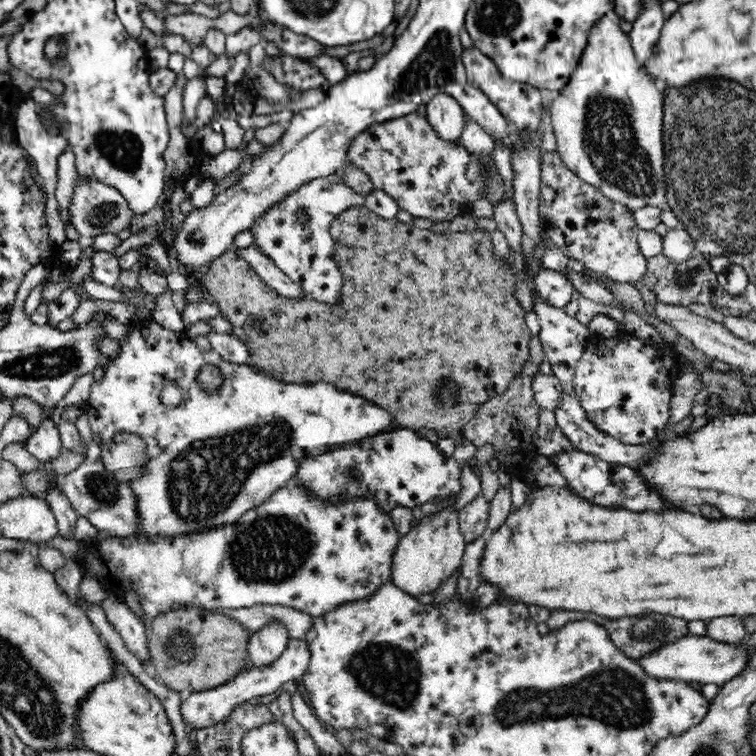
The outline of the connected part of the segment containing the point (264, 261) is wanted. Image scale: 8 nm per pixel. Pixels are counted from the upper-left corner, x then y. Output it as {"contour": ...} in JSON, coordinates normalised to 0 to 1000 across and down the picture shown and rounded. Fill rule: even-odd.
{"contour":[[[306,324],[299,335],[307,340],[325,345],[328,353],[344,366],[358,382],[368,385],[376,392],[401,392],[402,386],[397,377],[389,376],[358,344],[341,335],[333,324],[327,328],[315,328]]]}

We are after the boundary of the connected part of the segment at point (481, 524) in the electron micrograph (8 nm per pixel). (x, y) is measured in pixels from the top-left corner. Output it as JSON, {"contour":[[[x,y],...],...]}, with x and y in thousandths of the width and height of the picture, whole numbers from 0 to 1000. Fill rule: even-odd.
{"contour":[[[635,651],[628,661],[604,677],[604,689],[614,717],[623,720],[640,706],[640,701],[646,696],[647,668],[646,661]]]}

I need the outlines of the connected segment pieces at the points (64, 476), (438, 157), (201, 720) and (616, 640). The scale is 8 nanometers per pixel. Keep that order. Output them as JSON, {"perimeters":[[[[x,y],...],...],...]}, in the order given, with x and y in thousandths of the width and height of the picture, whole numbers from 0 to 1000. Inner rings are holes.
{"perimeters":[[[[106,541],[106,548],[98,556],[101,565],[106,570],[106,575],[116,583],[116,598],[114,604],[108,608],[103,620],[95,622],[90,626],[74,626],[69,622],[58,622],[58,619],[48,619],[42,624],[34,624],[34,622],[25,623],[24,643],[28,648],[28,657],[30,651],[37,653],[37,659],[48,659],[49,661],[58,661],[62,664],[69,646],[77,648],[91,664],[93,668],[101,675],[106,683],[116,685],[116,690],[128,698],[135,706],[139,708],[169,708],[172,701],[177,697],[179,690],[179,657],[172,647],[169,638],[161,638],[151,631],[151,626],[143,622],[140,612],[135,611],[135,597],[136,594],[130,591],[120,581],[120,565],[118,560],[118,550],[112,546],[112,541]]],[[[550,149],[492,164],[470,177],[458,196],[456,217],[472,220],[488,230],[497,255],[508,254],[522,262],[526,272],[549,288],[566,288],[574,294],[585,291],[590,295],[602,286],[620,280],[623,269],[639,259],[639,243],[632,229],[635,208],[622,205],[610,190],[604,196],[591,196],[575,180],[565,157]]],[[[399,844],[389,845],[382,849],[376,864],[373,864],[362,876],[339,884],[328,890],[315,890],[302,902],[294,903],[283,910],[262,914],[254,918],[246,926],[241,926],[238,931],[238,947],[245,958],[246,966],[255,970],[269,963],[275,963],[291,958],[299,947],[304,947],[316,930],[323,930],[323,926],[336,923],[344,918],[357,918],[365,914],[369,909],[377,910],[388,907],[388,901],[399,896],[406,888],[410,873],[410,861],[407,853]]],[[[733,810],[731,811],[733,821],[731,828],[746,827],[749,824],[779,820],[798,828],[806,839],[807,845],[817,860],[827,865],[828,869],[836,873],[844,873],[849,865],[881,852],[881,849],[892,849],[899,841],[909,839],[907,836],[907,821],[902,819],[888,816],[888,815],[876,815],[872,812],[851,812],[843,816],[828,816],[828,817],[816,817],[810,820],[798,815],[794,815],[788,811],[771,811],[771,810]]]]}

